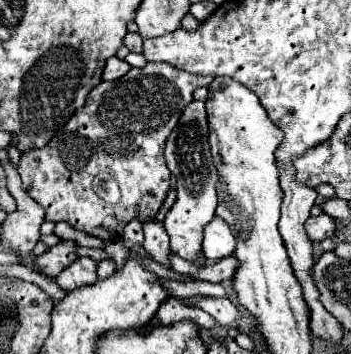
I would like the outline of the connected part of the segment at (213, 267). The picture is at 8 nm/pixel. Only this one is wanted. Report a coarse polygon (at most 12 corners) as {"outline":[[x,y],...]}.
{"outline":[[170,254],[172,270],[202,282],[232,280],[236,258],[198,266]]}

